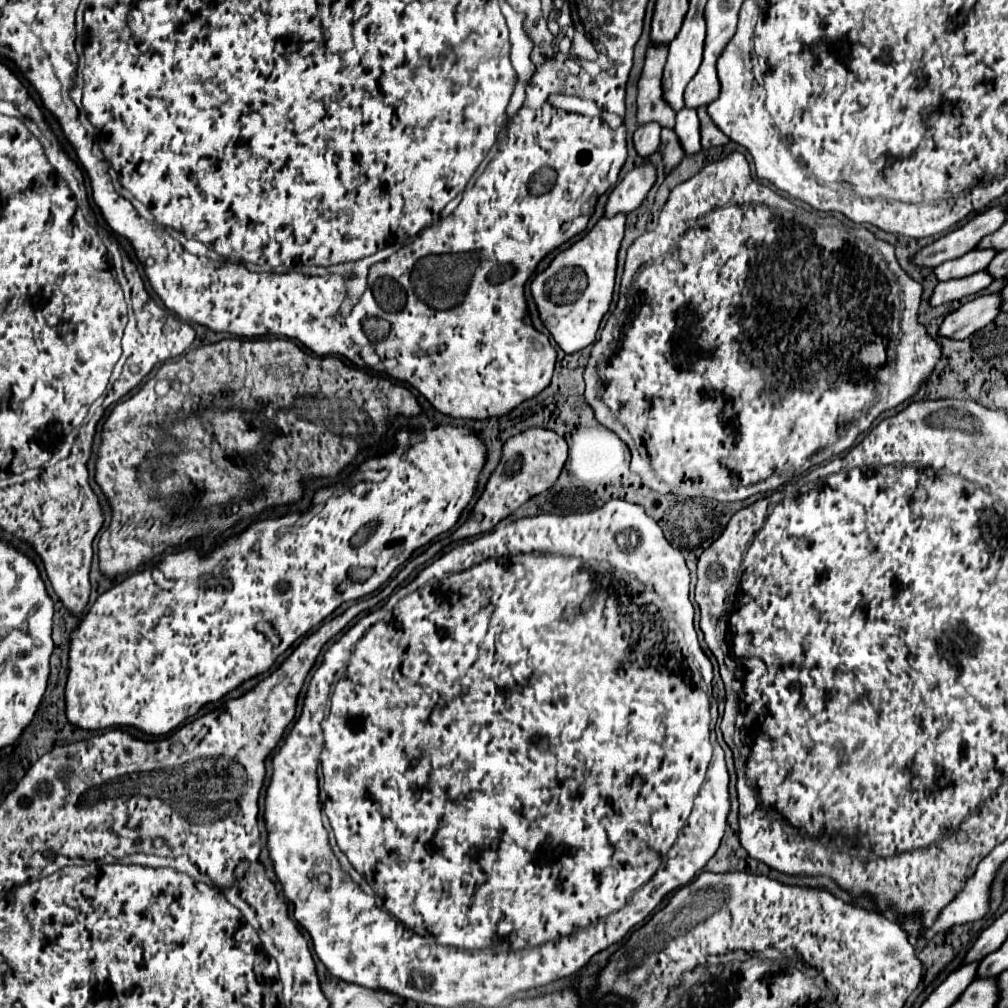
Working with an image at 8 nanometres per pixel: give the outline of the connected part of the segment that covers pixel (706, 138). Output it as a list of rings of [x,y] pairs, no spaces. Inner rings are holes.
[[[706,107],[698,109],[698,119],[700,119],[700,135],[702,135],[704,149],[720,147],[730,141],[722,131],[718,131],[718,127],[714,127],[714,123],[710,123],[710,117],[706,115]]]

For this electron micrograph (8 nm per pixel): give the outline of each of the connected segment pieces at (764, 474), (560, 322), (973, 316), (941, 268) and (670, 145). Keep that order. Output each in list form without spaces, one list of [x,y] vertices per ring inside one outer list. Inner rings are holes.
[[[730,153],[728,157],[706,165],[698,175],[694,175],[686,183],[678,185],[670,193],[664,209],[660,211],[658,227],[654,231],[638,237],[628,249],[626,267],[624,267],[626,271],[622,273],[622,285],[620,285],[620,301],[618,301],[614,313],[610,315],[610,319],[606,321],[602,339],[594,345],[594,359],[588,361],[588,367],[584,371],[584,379],[586,379],[584,395],[586,395],[588,405],[594,409],[596,419],[604,427],[614,431],[621,440],[626,441],[631,453],[631,471],[636,471],[642,477],[642,483],[658,493],[678,493],[684,497],[704,495],[704,497],[712,497],[718,501],[738,501],[738,499],[748,499],[750,495],[756,495],[756,493],[774,491],[780,485],[784,485],[786,481],[790,481],[792,477],[796,477],[796,475],[808,471],[812,465],[816,465],[816,459],[812,459],[810,455],[816,455],[818,451],[822,451],[826,447],[830,447],[834,453],[834,445],[838,445],[842,441],[842,435],[846,437],[844,447],[846,449],[852,447],[856,437],[860,433],[868,431],[872,421],[880,413],[898,407],[904,399],[912,397],[918,391],[920,383],[930,377],[934,365],[940,359],[940,343],[934,341],[932,337],[928,337],[924,325],[918,323],[922,285],[916,283],[912,277],[908,277],[900,269],[896,255],[894,255],[894,247],[890,243],[876,239],[864,227],[858,229],[858,237],[860,237],[858,239],[856,229],[846,227],[838,219],[820,217],[816,213],[804,211],[792,203],[790,203],[788,211],[772,209],[772,207],[778,207],[778,203],[782,203],[782,197],[776,191],[772,191],[752,179],[746,157],[742,153]],[[770,223],[774,223],[774,227],[778,227],[778,231],[782,231],[782,235],[778,235],[778,239],[782,239],[782,243],[786,243],[786,255],[772,255],[774,253],[772,243],[776,241],[776,233],[770,227]],[[596,361],[598,361],[598,373],[602,377],[602,391],[600,391],[602,399],[598,395]]]
[[[616,215],[612,219],[602,217],[590,233],[566,251],[560,251],[530,285],[530,293],[544,327],[564,353],[576,353],[592,345],[600,321],[610,309],[616,277],[616,255],[624,237],[624,223],[624,215]]]
[[[1000,293],[976,297],[944,319],[940,327],[940,335],[948,339],[958,339],[958,341],[968,339],[978,329],[994,321],[998,311],[1000,311]]]
[[[972,249],[964,257],[958,257],[958,259],[952,259],[952,261],[946,261],[946,263],[938,265],[934,269],[934,275],[936,275],[938,281],[970,277],[970,275],[986,269],[994,255],[996,255],[994,251],[978,251],[978,249]]]
[[[662,129],[662,143],[660,143],[660,153],[664,159],[664,173],[668,175],[684,157],[684,151],[680,147],[680,141],[672,129]]]

